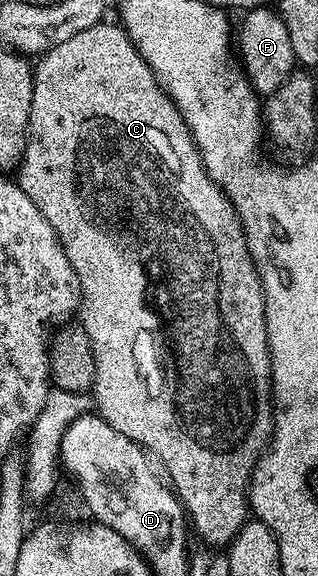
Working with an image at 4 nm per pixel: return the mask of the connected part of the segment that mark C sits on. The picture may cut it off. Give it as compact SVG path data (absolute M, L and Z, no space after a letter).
M105 20L94 24L78 32L78 36L70 36L70 40L62 40L62 44L51 46L39 55L32 75L34 100L30 104L28 143L26 152L20 157L18 181L22 192L34 200L38 212L42 212L50 228L54 228L66 252L66 260L70 260L70 268L74 268L80 285L78 322L84 327L93 350L94 378L90 394L94 399L95 413L103 422L110 424L114 432L122 432L122 436L137 442L159 463L162 470L164 465L163 473L184 505L195 537L197 534L208 546L228 548L249 521L248 488L252 469L274 434L272 361L266 332L264 289L234 204L224 195L220 186L210 180L204 161L200 159L200 150L194 144L184 117L172 103L172 97L161 88L159 80L143 56L136 51L136 45L123 26L112 22Z

